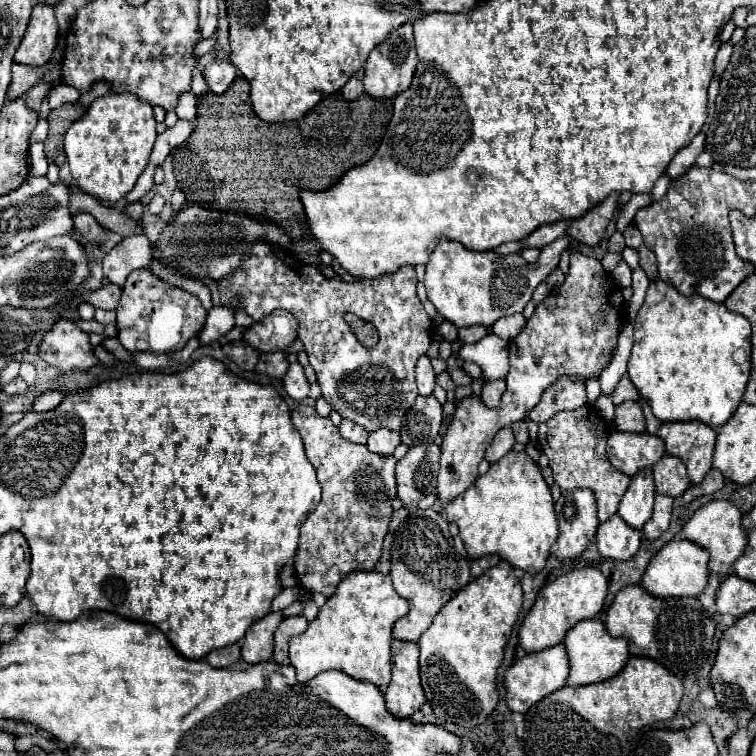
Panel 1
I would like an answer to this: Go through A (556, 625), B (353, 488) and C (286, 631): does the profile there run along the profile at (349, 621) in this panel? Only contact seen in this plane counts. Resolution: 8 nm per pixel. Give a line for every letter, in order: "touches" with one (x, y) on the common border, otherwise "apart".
A: apart
B: touches (346, 575)
C: touches (291, 639)

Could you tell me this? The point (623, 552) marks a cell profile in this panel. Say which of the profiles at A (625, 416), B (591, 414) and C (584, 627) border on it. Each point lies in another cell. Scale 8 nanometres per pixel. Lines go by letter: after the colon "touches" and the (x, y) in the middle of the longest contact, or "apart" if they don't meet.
A: apart
B: touches (609, 517)
C: apart

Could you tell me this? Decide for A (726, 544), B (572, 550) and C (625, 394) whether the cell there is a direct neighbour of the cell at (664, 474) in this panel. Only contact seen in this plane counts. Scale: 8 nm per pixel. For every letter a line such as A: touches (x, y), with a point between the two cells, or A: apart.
A: apart
B: apart
C: apart

